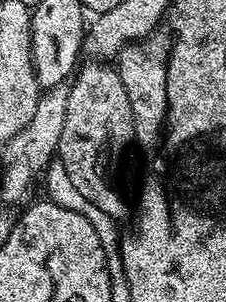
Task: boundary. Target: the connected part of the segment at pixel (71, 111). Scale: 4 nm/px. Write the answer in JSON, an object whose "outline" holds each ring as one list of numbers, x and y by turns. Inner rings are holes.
{"outline":[[97,59,88,63,76,70,69,85,63,135,59,135,56,156,88,202,121,219,125,213,125,189,121,180,125,177,129,148,132,150,135,145,131,99,127,99,127,87,123,87,123,79,112,64]]}

